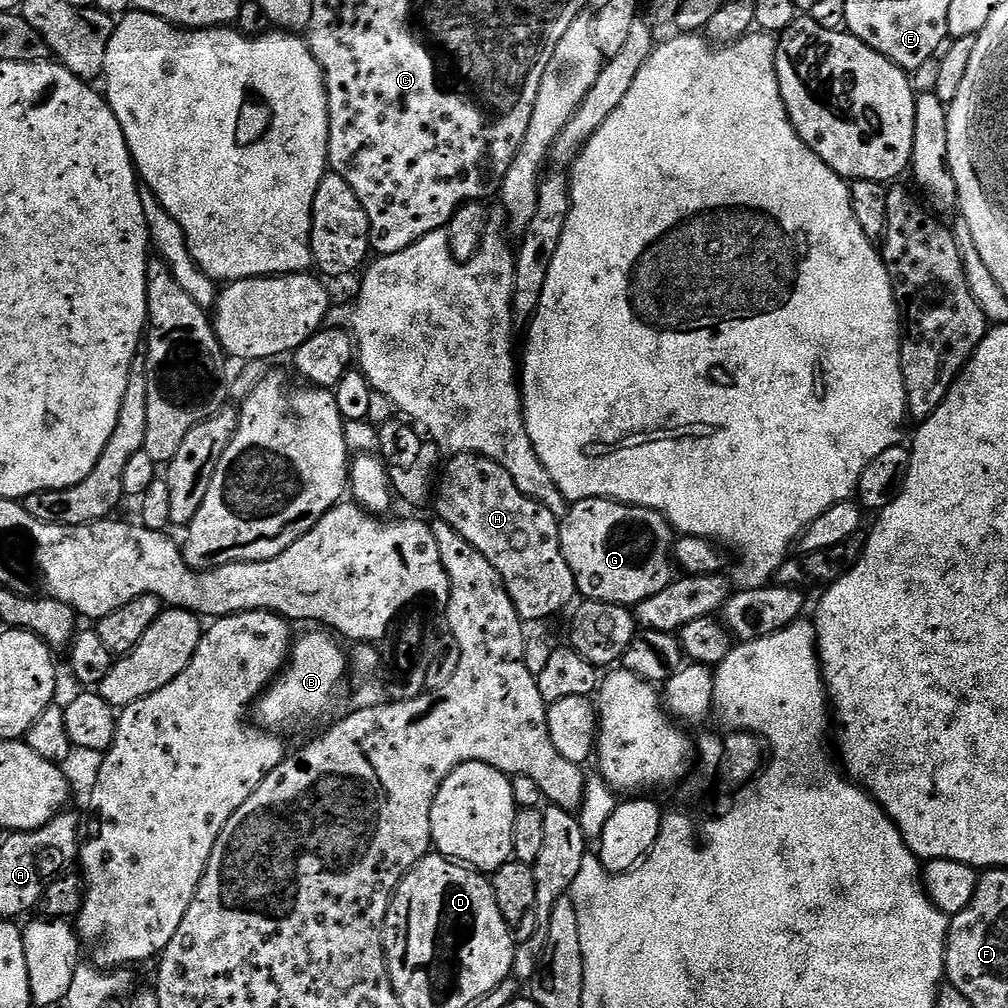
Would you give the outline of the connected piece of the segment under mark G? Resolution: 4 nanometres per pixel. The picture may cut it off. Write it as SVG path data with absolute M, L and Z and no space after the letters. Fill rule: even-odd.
M586 498L585 500L575 501L569 507L568 513L560 520L560 545L562 546L562 554L566 558L566 566L570 566L570 570L576 579L576 591L584 600L597 600L598 602L606 602L607 604L635 606L642 603L646 598L654 598L654 594L658 594L658 590L666 590L666 586L672 583L674 579L673 543L674 529L668 523L668 519L665 516L649 508L634 508L630 504L620 504L617 500Z

